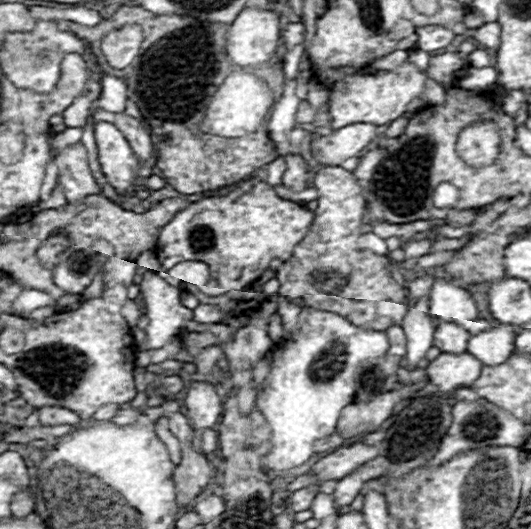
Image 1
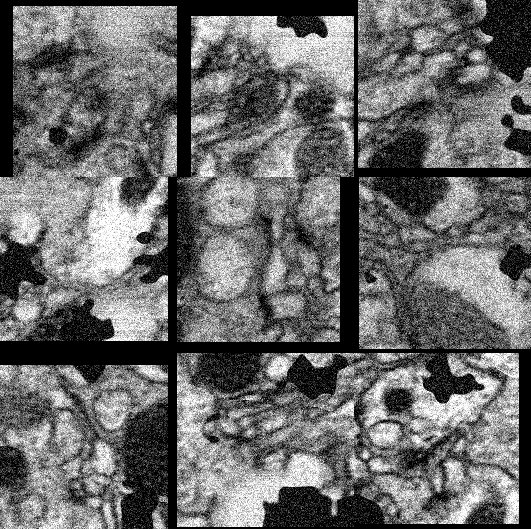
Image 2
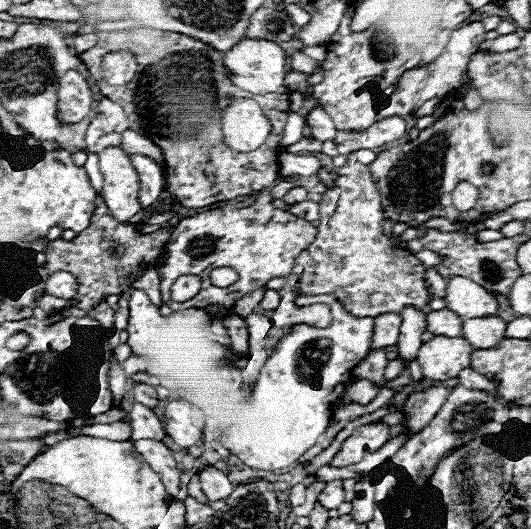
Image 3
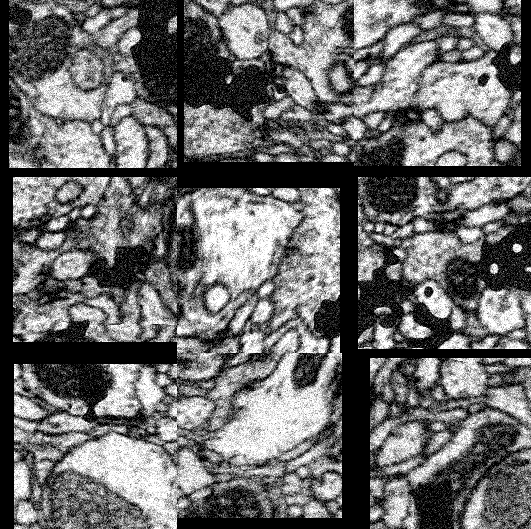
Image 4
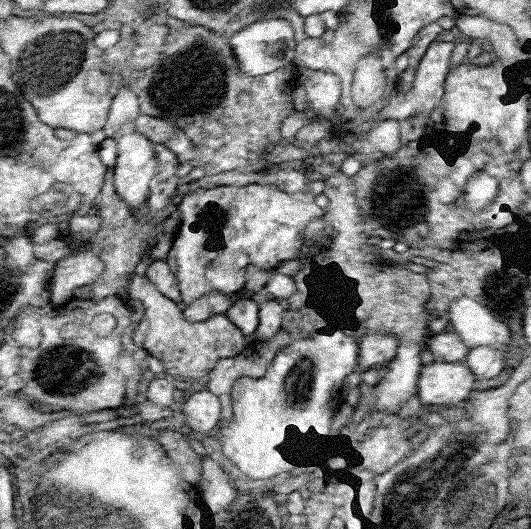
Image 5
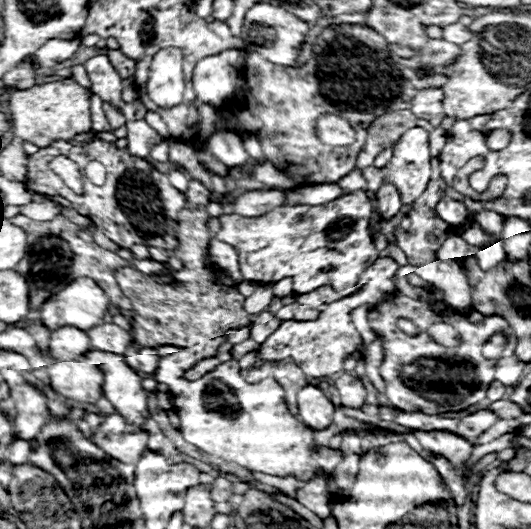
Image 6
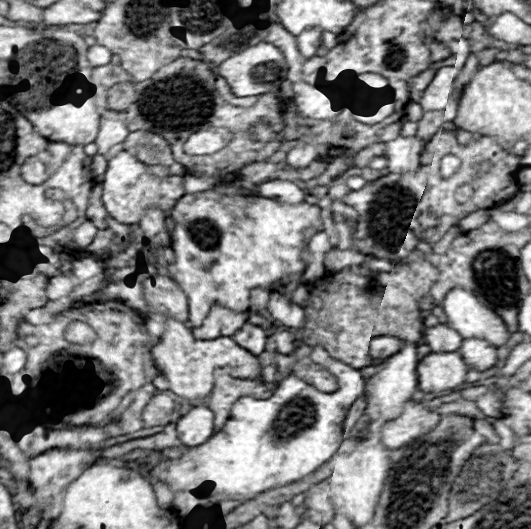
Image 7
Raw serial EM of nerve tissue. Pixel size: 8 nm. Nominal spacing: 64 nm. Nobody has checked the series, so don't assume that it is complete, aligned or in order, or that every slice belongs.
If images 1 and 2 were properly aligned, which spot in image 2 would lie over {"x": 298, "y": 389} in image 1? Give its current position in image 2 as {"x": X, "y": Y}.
{"x": 114, "y": 205}

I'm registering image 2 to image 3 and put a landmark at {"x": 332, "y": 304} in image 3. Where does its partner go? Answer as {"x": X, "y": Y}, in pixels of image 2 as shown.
{"x": 500, "y": 474}

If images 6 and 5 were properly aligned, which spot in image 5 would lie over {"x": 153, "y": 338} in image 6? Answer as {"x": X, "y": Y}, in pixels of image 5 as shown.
{"x": 404, "y": 335}

